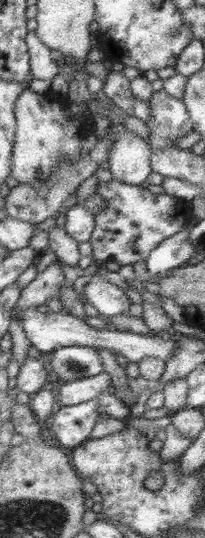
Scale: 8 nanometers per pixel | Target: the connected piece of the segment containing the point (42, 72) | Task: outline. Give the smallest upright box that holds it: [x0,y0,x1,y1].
[26,31,61,82]

